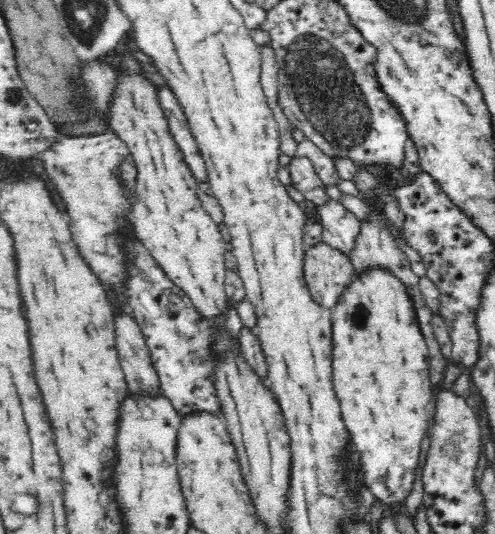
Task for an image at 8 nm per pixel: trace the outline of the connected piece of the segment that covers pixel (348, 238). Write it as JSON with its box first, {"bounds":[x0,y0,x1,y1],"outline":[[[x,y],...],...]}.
{"bounds":[318,200,362,256],"outline":[[[329,200],[318,206],[319,219],[323,225],[322,243],[338,249],[345,256],[353,253],[361,235],[362,222],[341,202]]]}

